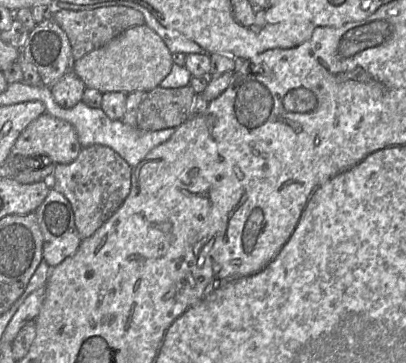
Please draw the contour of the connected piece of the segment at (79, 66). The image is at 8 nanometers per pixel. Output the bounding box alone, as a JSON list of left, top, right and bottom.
[74,24,173,92]

